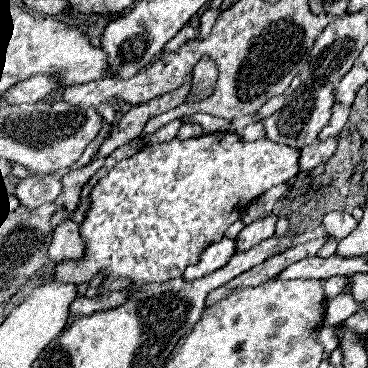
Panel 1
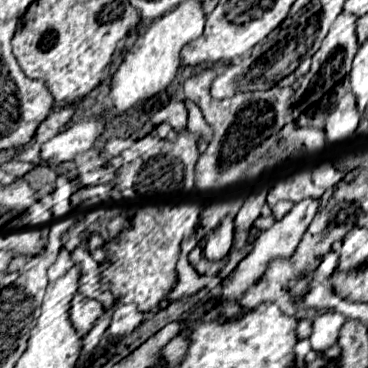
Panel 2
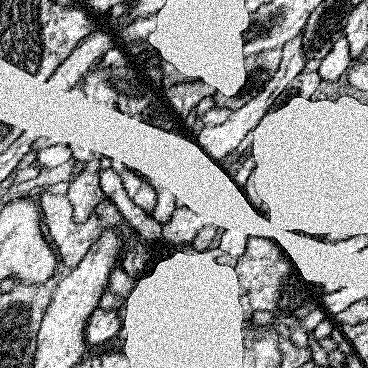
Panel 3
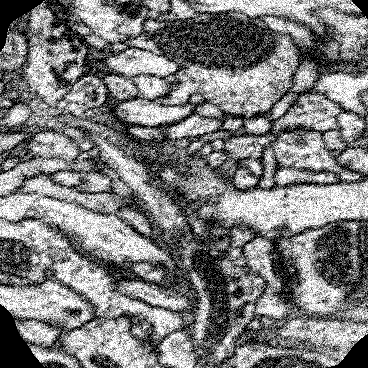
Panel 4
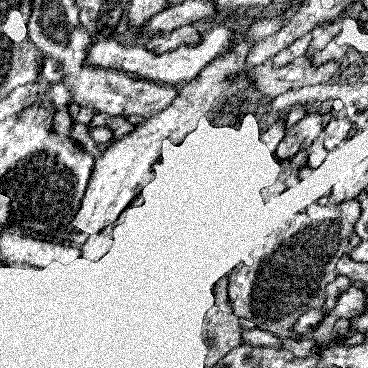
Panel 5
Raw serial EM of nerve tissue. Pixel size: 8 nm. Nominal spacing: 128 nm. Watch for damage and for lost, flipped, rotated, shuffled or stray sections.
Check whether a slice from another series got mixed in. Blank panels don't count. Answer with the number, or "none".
none

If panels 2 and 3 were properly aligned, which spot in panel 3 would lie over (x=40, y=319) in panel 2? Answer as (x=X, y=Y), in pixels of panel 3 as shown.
(x=40, y=324)

